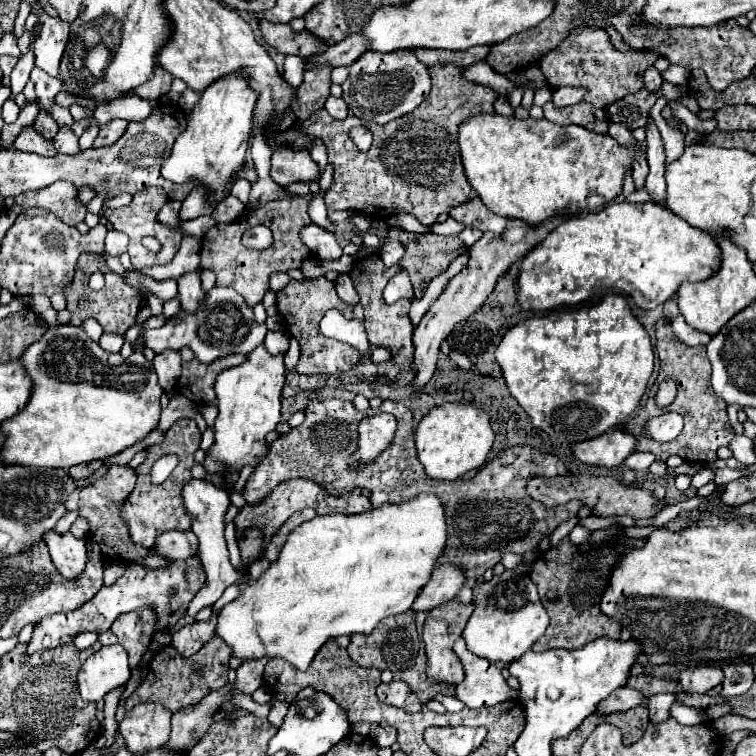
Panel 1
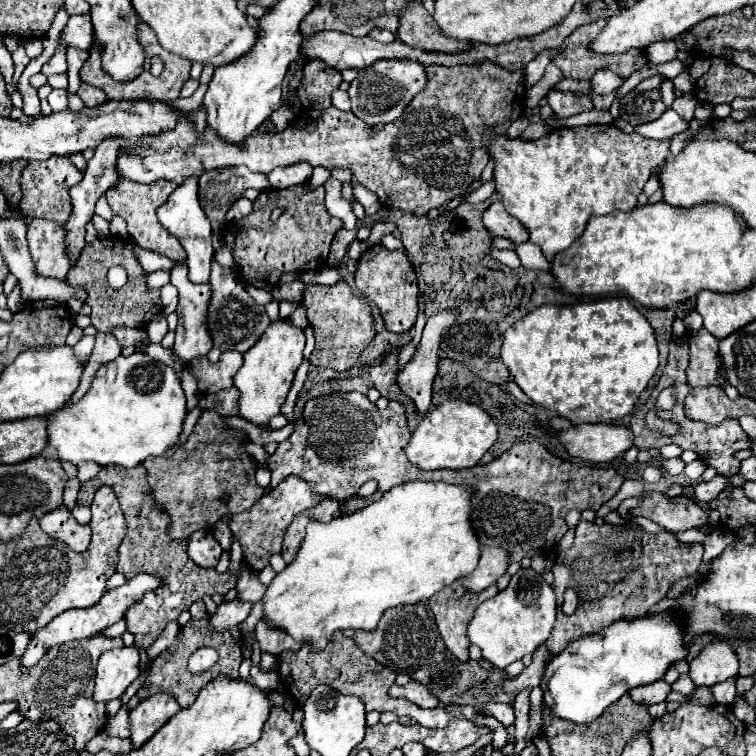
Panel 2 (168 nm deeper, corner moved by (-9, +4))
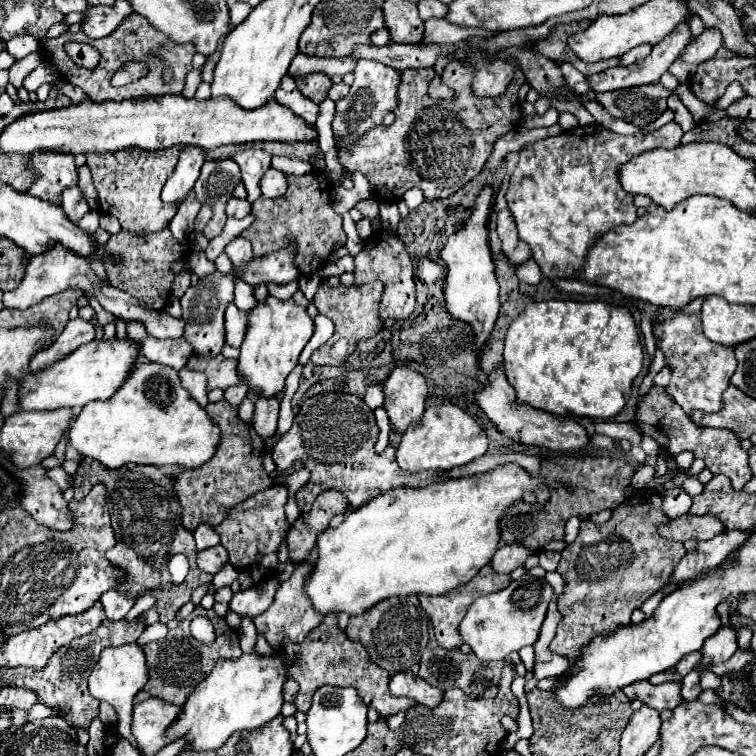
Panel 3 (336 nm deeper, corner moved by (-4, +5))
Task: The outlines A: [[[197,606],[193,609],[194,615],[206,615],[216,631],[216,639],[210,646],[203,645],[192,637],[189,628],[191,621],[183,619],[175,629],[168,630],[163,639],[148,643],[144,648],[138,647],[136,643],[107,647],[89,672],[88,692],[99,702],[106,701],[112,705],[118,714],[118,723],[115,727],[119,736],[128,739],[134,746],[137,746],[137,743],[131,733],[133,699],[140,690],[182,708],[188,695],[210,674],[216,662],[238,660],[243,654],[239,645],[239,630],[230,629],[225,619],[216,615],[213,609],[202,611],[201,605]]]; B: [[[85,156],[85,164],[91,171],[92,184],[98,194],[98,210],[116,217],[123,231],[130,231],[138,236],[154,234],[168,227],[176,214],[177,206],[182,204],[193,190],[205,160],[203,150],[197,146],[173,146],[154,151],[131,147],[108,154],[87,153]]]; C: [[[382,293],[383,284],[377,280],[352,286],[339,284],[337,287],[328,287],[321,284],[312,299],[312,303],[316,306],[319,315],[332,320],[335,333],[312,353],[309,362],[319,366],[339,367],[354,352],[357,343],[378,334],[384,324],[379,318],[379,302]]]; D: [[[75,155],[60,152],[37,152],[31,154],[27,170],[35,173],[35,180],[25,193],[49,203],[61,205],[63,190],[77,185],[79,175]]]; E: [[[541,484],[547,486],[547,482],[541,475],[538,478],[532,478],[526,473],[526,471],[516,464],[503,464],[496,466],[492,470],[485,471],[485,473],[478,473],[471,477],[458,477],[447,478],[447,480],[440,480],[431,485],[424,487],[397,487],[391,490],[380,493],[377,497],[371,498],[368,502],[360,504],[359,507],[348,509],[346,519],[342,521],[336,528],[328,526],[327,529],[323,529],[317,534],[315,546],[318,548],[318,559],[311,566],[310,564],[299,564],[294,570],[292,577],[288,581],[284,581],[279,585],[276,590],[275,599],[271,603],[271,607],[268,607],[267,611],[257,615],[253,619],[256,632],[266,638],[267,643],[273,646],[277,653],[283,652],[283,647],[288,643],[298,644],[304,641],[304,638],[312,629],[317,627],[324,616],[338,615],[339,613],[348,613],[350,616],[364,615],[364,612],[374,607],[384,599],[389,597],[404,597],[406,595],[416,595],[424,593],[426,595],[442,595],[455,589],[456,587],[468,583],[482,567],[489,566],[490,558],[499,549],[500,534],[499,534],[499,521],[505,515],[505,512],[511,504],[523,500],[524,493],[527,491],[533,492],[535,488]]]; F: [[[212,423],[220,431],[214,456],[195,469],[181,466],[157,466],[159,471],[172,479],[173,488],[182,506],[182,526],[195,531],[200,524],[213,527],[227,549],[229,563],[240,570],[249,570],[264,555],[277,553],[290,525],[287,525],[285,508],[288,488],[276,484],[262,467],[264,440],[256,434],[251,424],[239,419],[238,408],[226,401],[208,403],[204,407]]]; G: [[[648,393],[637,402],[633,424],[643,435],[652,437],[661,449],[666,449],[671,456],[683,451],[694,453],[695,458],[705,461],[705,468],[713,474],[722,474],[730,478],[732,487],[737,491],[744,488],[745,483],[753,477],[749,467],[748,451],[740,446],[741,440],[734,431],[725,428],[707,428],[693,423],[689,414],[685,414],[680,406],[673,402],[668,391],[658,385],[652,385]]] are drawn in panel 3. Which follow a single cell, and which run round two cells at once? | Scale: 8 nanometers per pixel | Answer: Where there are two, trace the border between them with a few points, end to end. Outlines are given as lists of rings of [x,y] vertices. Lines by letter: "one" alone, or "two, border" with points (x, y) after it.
A: two, border (143, 648), (142, 652), (148, 676), (142, 687), (143, 689)
B: two, border (181, 148), (177, 162), (160, 191), (160, 200), (163, 203), (176, 206)
C: one
D: one
E: two, border (311, 566), (302, 580), (302, 591), (312, 606), (323, 616)
F: two, border (275, 484), (251, 494), (238, 502), (221, 522), (213, 527)
G: one

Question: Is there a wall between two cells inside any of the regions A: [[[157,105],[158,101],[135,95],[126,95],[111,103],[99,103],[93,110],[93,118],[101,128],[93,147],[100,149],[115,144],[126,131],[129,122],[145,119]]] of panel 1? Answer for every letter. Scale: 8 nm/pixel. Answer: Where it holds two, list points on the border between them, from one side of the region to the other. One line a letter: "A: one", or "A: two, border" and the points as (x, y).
A: two, border (128, 123), (122, 118), (110, 118), (101, 127)

